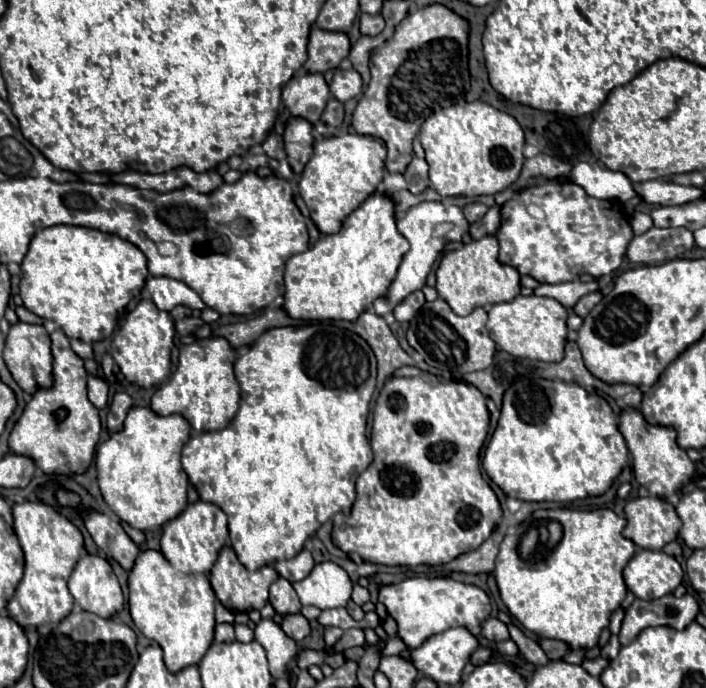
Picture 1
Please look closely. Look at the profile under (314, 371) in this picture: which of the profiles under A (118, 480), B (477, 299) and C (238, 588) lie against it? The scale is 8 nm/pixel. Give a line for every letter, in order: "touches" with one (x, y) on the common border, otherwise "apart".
A: touches (180, 459)
B: apart
C: touches (242, 563)

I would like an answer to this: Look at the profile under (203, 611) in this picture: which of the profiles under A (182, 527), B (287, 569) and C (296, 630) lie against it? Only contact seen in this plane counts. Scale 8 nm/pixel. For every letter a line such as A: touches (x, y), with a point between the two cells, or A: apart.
A: touches (178, 568)
B: apart
C: apart

